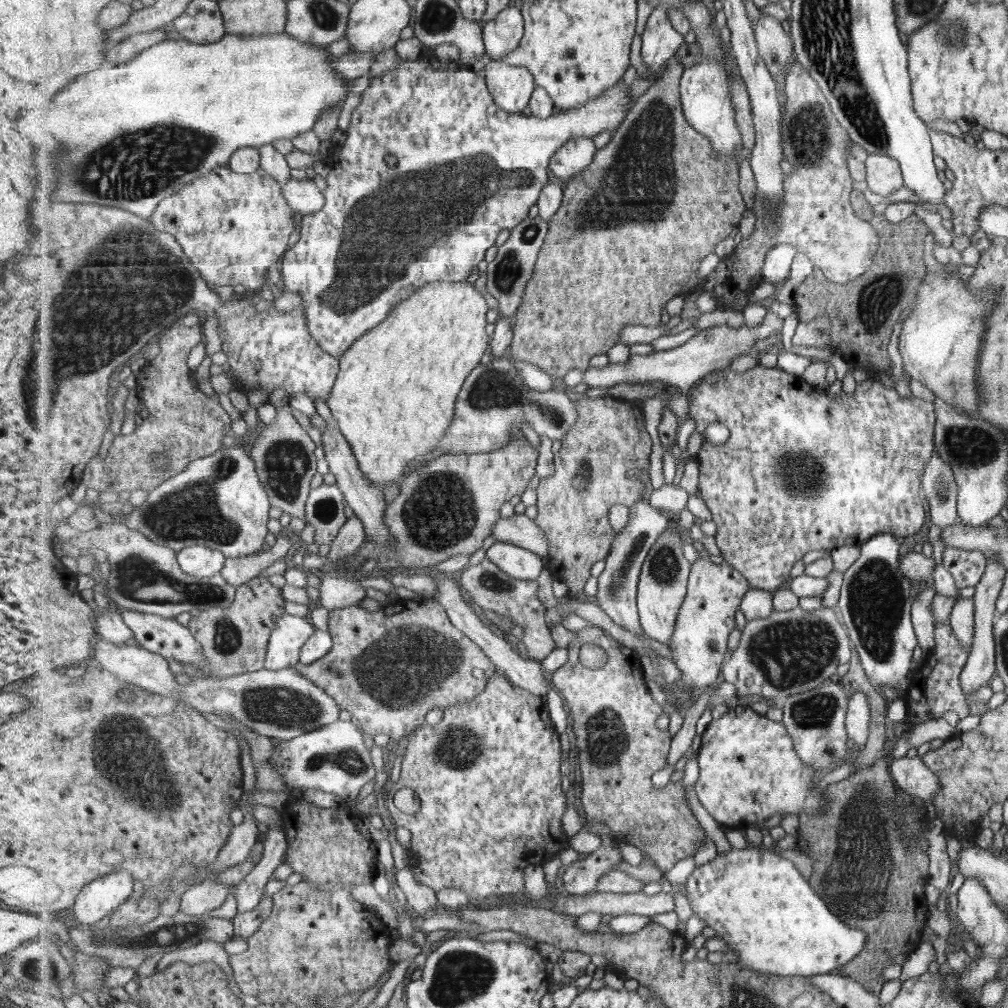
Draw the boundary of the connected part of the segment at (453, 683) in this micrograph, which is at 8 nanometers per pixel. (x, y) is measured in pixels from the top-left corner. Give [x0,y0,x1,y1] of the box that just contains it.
[293,599,498,740]

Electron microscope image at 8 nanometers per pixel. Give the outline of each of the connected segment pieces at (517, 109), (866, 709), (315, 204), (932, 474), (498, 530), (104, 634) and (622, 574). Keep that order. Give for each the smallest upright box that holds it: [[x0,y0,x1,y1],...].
[[480,59,538,114],[846,692,870,745],[282,178,326,218],[922,453,959,529],[493,513,550,556],[94,606,136,645],[596,493,672,636]]

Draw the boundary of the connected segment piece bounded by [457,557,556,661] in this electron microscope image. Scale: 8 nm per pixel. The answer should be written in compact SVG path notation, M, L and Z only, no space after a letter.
M489 557L477 565L466 566L457 577L460 586L469 593L475 605L493 611L497 615L506 615L512 619L512 624L524 628L521 639L531 659L542 661L556 650L555 642L551 638L551 627L545 622L545 610L537 600L537 590L539 590L537 582L509 577Z

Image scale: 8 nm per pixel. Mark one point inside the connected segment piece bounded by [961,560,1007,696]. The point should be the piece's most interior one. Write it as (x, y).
(980, 665)

